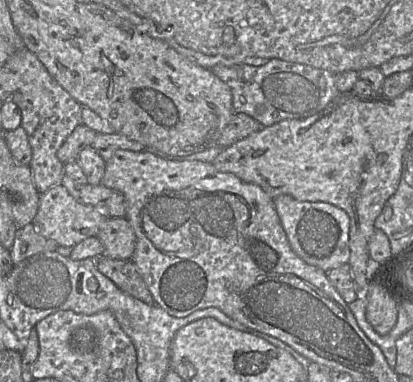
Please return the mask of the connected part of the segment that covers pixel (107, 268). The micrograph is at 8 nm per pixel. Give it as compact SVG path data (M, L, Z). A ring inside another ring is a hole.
M100 256L97 269L109 278L120 290L147 304L154 304L153 297L133 261Z

